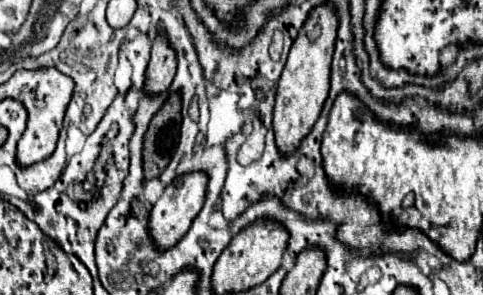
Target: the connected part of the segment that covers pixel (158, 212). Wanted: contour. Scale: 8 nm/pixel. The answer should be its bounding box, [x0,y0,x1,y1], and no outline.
[148,172,206,252]

